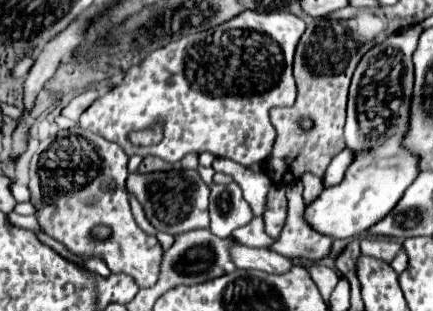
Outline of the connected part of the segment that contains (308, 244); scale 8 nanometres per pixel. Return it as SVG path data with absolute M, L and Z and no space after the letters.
M291 182L287 186L287 200L289 200L289 212L287 212L287 222L283 226L281 236L277 242L271 246L271 250L291 258L291 260L305 260L305 262L319 262L331 254L333 240L325 238L323 234L317 234L315 230L309 230L305 226L305 220L301 218L301 206L303 202L303 190L301 182Z

